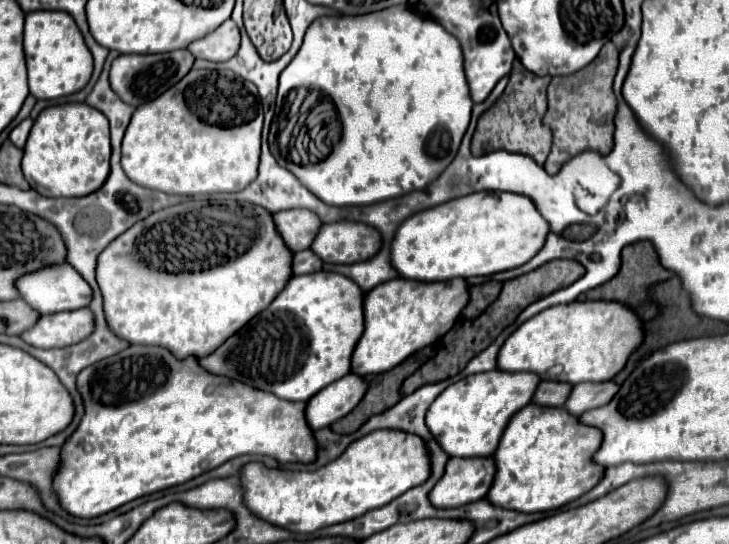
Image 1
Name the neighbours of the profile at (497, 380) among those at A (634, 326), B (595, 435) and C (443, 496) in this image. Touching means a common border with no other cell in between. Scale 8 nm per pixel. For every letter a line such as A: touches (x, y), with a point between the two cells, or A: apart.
A: touches (520, 371)
B: touches (506, 426)
C: touches (472, 457)

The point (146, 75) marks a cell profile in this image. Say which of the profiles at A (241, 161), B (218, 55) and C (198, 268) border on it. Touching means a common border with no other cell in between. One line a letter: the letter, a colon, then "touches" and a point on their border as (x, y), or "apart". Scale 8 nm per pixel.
A: touches (167, 90)
B: touches (191, 53)
C: apart

